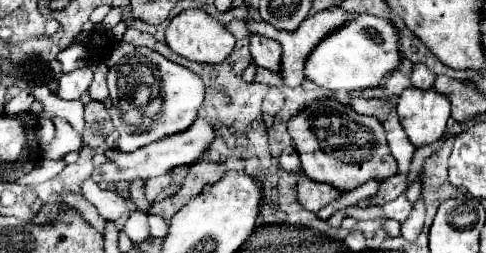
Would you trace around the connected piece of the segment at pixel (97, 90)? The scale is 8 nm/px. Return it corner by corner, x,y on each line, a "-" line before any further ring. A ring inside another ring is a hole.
90,63
94,69
94,81
88,87
92,101
104,101
108,97
108,85
106,85
106,65
104,63

